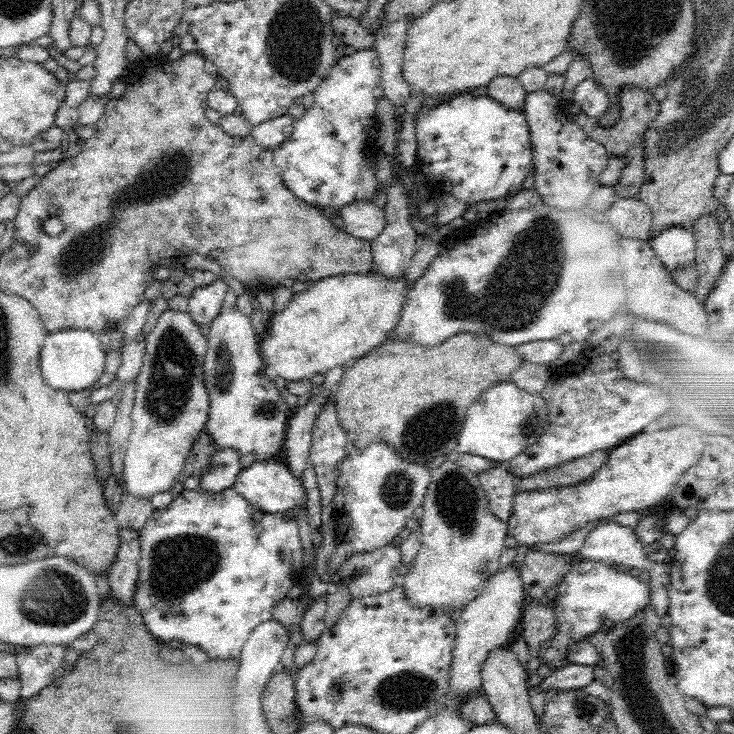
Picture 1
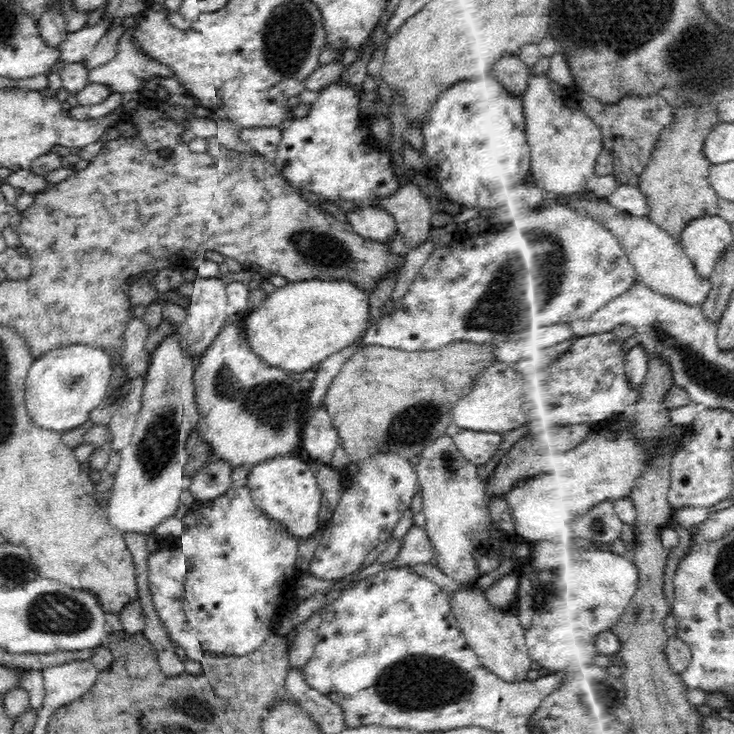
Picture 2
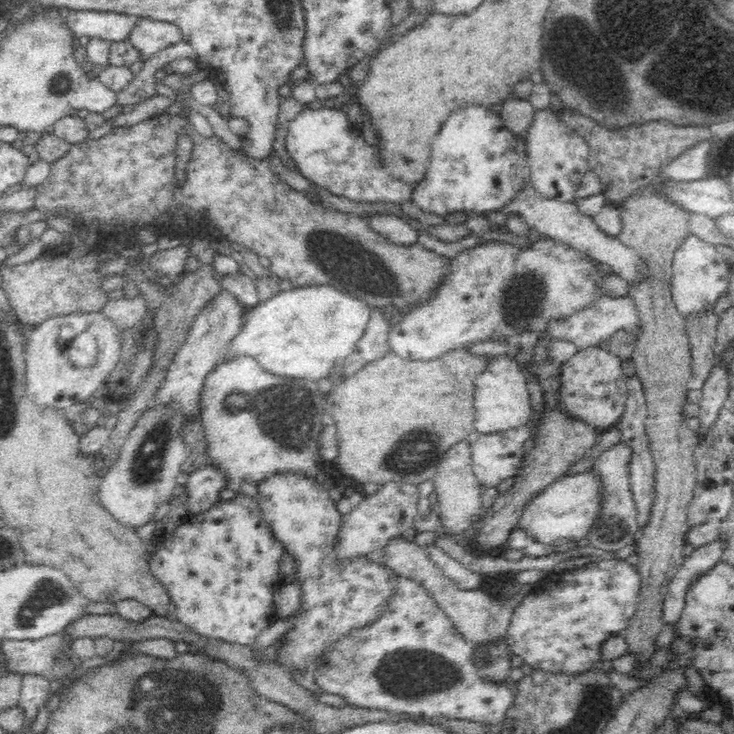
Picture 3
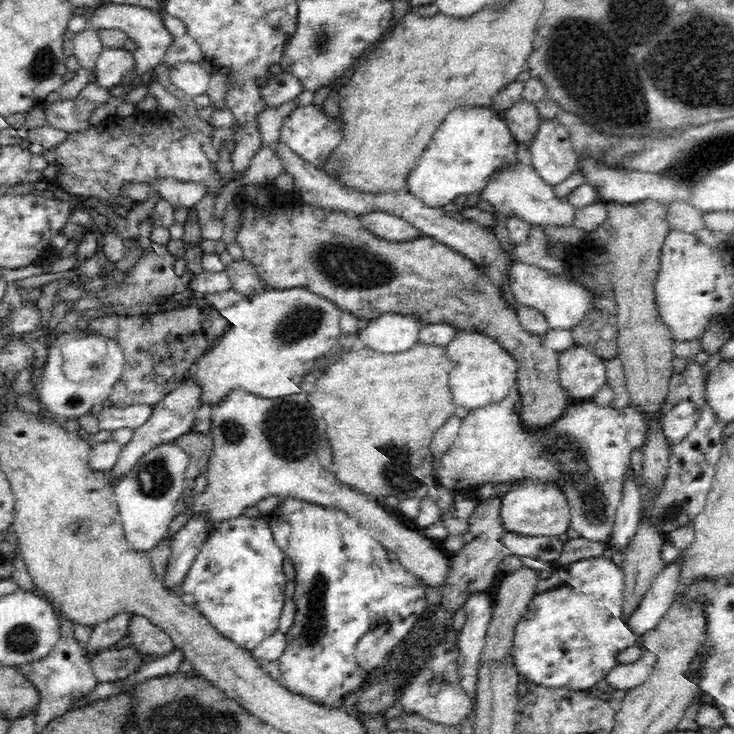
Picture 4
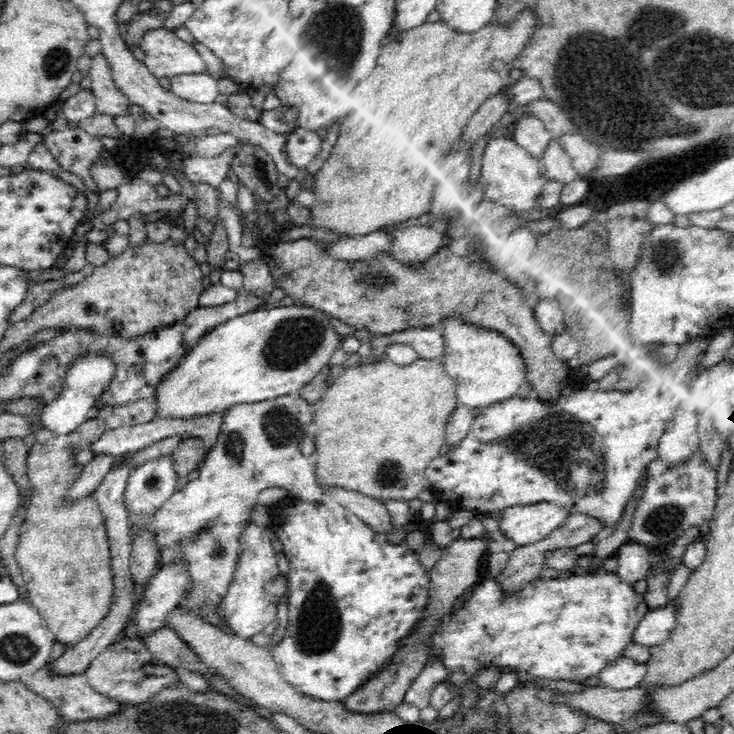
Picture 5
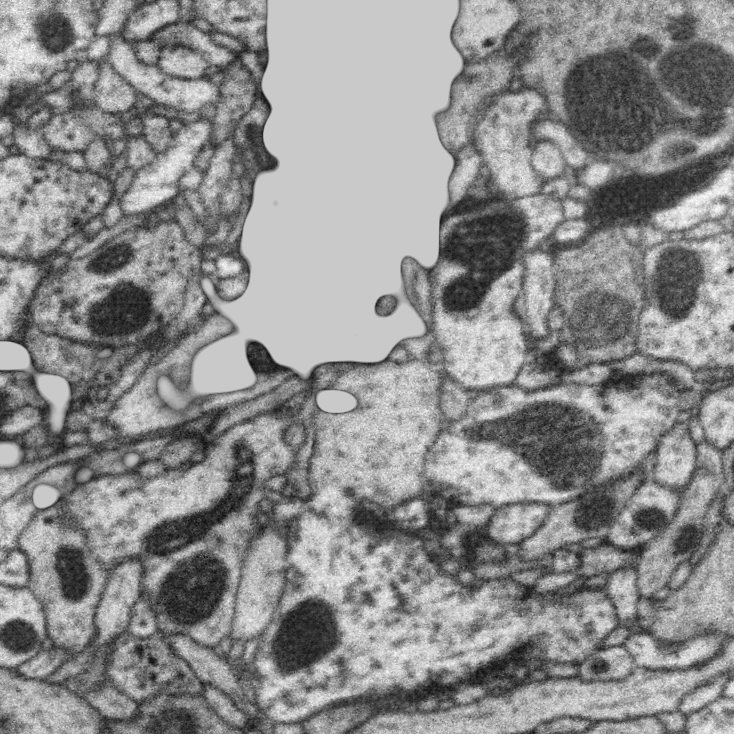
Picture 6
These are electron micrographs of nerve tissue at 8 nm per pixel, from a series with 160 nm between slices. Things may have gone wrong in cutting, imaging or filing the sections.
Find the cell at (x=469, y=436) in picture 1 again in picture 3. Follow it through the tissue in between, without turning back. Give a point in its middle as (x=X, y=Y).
(x=502, y=403)

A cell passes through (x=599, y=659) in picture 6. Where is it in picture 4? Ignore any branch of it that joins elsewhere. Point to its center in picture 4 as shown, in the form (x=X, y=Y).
(x=625, y=677)

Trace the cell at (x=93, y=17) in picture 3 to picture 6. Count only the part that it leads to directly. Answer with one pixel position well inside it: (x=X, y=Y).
(x=177, y=34)

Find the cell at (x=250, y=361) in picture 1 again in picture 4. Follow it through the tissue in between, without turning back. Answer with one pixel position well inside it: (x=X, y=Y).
(x=263, y=448)

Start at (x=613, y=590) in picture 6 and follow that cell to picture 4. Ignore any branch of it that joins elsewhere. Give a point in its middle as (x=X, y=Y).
(x=628, y=516)

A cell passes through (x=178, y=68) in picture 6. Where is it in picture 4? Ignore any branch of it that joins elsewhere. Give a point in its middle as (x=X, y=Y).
(x=193, y=78)

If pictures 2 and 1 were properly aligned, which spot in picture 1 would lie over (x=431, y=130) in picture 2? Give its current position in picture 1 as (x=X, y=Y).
(x=431, y=141)

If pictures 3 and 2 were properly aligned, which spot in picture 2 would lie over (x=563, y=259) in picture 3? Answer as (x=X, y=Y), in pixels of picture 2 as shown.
(x=571, y=244)

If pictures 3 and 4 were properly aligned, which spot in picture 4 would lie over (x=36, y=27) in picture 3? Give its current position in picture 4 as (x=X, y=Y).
(x=18, y=18)

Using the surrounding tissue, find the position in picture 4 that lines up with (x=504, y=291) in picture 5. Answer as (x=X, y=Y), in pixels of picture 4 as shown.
(x=495, y=285)

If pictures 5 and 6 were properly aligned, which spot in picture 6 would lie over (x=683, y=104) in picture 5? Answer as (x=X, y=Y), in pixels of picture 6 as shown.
(x=685, y=108)

